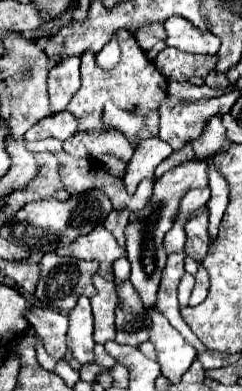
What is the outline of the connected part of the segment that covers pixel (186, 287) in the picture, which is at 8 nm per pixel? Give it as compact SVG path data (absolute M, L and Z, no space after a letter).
M185 273L183 279L181 279L181 283L179 283L179 307L181 309L187 307L187 301L189 301L189 295L191 295L193 285L195 285L195 277L189 275L189 273Z

